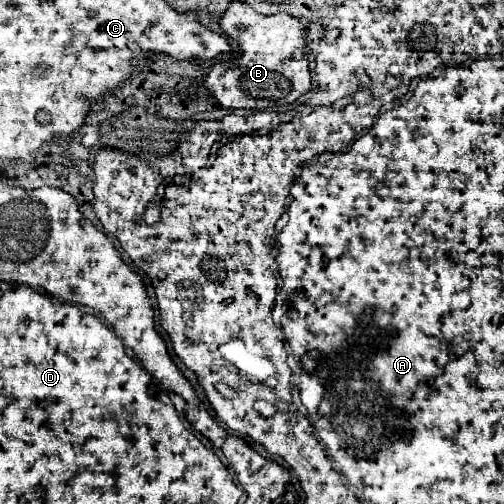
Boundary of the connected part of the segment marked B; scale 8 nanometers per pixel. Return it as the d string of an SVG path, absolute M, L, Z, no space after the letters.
M231 2L221 18L221 28L239 44L235 60L215 64L203 80L221 106L243 110L265 110L269 106L289 106L311 90L311 74L307 60L307 38L303 24L285 14L263 16L245 2Z

